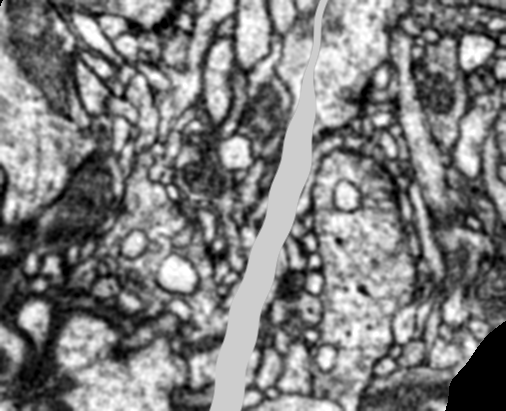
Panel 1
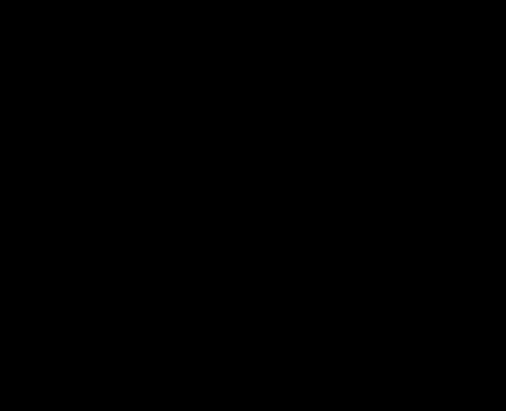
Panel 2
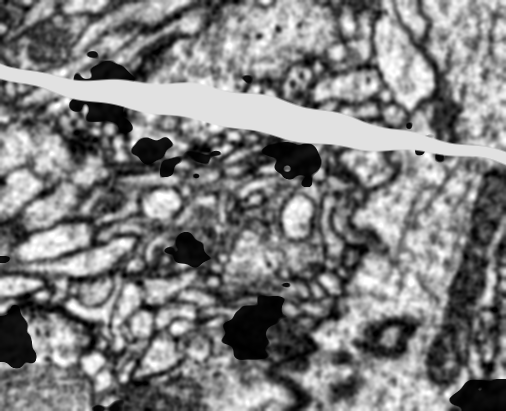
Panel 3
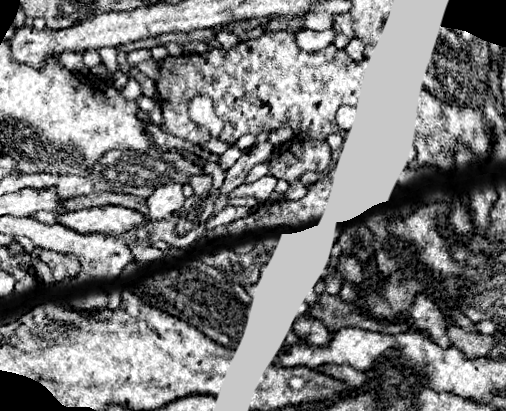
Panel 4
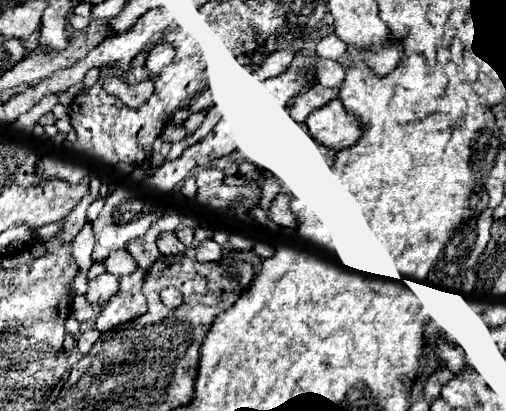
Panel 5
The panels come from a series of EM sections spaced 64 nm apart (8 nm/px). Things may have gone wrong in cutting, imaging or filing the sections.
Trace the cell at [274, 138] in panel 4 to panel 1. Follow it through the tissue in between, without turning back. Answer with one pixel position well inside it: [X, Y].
[313, 282]

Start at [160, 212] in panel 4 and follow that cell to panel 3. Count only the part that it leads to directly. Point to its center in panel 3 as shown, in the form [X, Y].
[160, 204]

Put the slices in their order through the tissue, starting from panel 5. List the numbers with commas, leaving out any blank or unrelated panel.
5, 3, 1, 4

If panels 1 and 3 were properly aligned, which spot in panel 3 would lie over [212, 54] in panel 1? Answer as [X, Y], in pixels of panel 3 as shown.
[81, 271]

